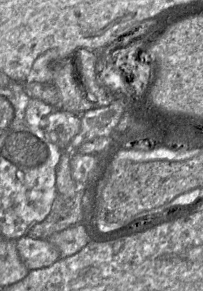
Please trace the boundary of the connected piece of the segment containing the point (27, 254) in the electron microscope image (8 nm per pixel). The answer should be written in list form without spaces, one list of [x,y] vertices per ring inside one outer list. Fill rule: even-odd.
[[[25,235],[16,243],[19,256],[29,270],[49,267],[61,259],[58,249],[47,239]]]

